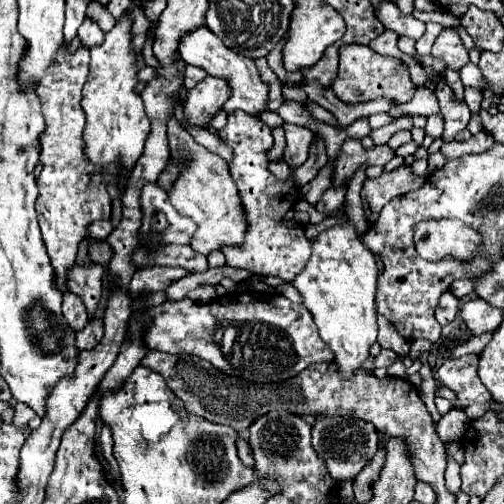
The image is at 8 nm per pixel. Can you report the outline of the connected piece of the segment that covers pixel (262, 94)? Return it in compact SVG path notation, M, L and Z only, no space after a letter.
M206 25L202 27L196 27L194 31L182 35L180 39L180 45L178 45L178 53L182 55L182 59L188 63L188 65L196 65L196 67L202 67L206 69L208 75L216 75L216 77L224 77L230 81L230 87L232 87L232 95L230 99L224 103L224 111L230 113L230 111L236 111L236 109L242 109L250 115L258 115L262 111L266 111L268 107L268 85L262 83L258 71L256 71L256 65L254 65L254 59L246 59L242 55L236 55L234 51L230 51L230 47L226 47L222 43L222 39L218 39L212 31L208 31Z

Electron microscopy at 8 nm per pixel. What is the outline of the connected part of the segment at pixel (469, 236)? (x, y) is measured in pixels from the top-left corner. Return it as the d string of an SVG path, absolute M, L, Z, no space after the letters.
M430 219L430 221L422 221L416 225L416 231L414 231L414 243L416 243L416 251L422 259L428 259L428 261L436 261L436 259L442 259L442 257L456 257L456 259L472 259L476 253L478 253L478 247L480 247L480 235L458 223L458 221L452 221L452 219Z

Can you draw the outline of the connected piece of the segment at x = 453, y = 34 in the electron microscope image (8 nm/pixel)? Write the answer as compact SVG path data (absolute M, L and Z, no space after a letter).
M452 27L442 29L442 33L436 37L432 45L432 55L436 59L442 59L446 63L446 69L452 69L452 71L460 71L464 65L470 63L468 51L464 49L458 31Z

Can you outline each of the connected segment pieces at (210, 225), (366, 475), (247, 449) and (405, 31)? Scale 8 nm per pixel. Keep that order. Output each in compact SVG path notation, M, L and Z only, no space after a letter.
M170 117L170 123L168 123L168 143L172 151L170 159L174 159L174 151L178 151L178 147L186 147L186 151L190 151L190 163L186 163L186 171L178 175L178 179L174 181L174 187L170 187L168 199L182 215L192 217L194 223L198 225L198 231L194 233L194 239L190 243L194 251L208 255L210 251L220 249L224 245L240 245L244 241L246 221L244 221L244 209L242 209L236 185L228 173L226 161L210 153L200 143L196 143L176 117Z
M382 441L374 459L370 459L370 463L354 479L354 497L358 503L368 503L372 497L372 487L378 480L385 463L386 445L384 443L386 441Z
M239 437L237 440L237 450L238 455L242 463L244 465L253 467L254 466L254 458L252 455L252 449L247 441L244 441L243 438Z
M382 3L382 7L378 7L378 11L374 15L380 19L380 23L386 29L390 29L390 31L394 31L398 35L420 39L422 33L424 33L424 23L414 19L412 15L404 17L396 3Z

